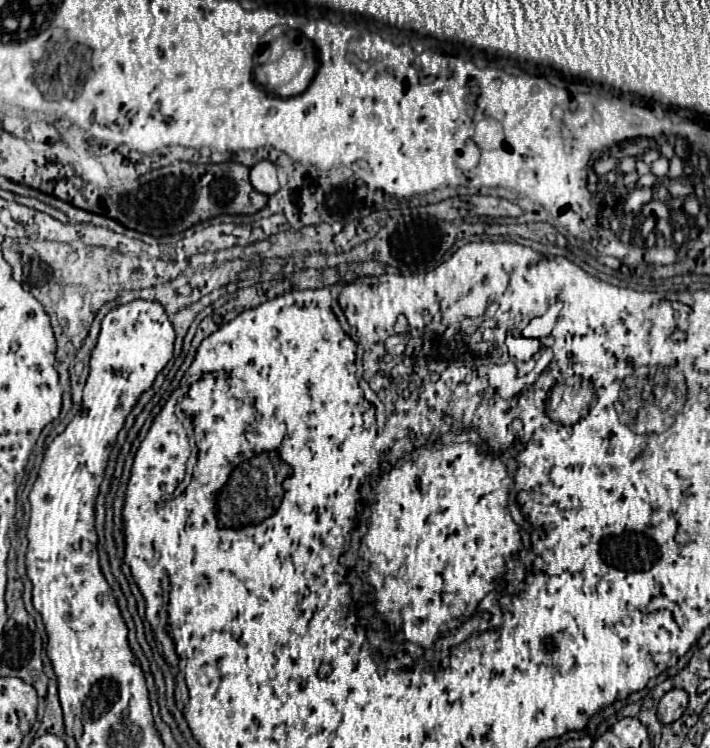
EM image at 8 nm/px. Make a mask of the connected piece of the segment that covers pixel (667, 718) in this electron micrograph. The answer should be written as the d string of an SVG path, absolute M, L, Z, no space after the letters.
M672 688L658 702L658 718L664 724L670 724L684 714L686 706L688 706L688 692L682 688Z

